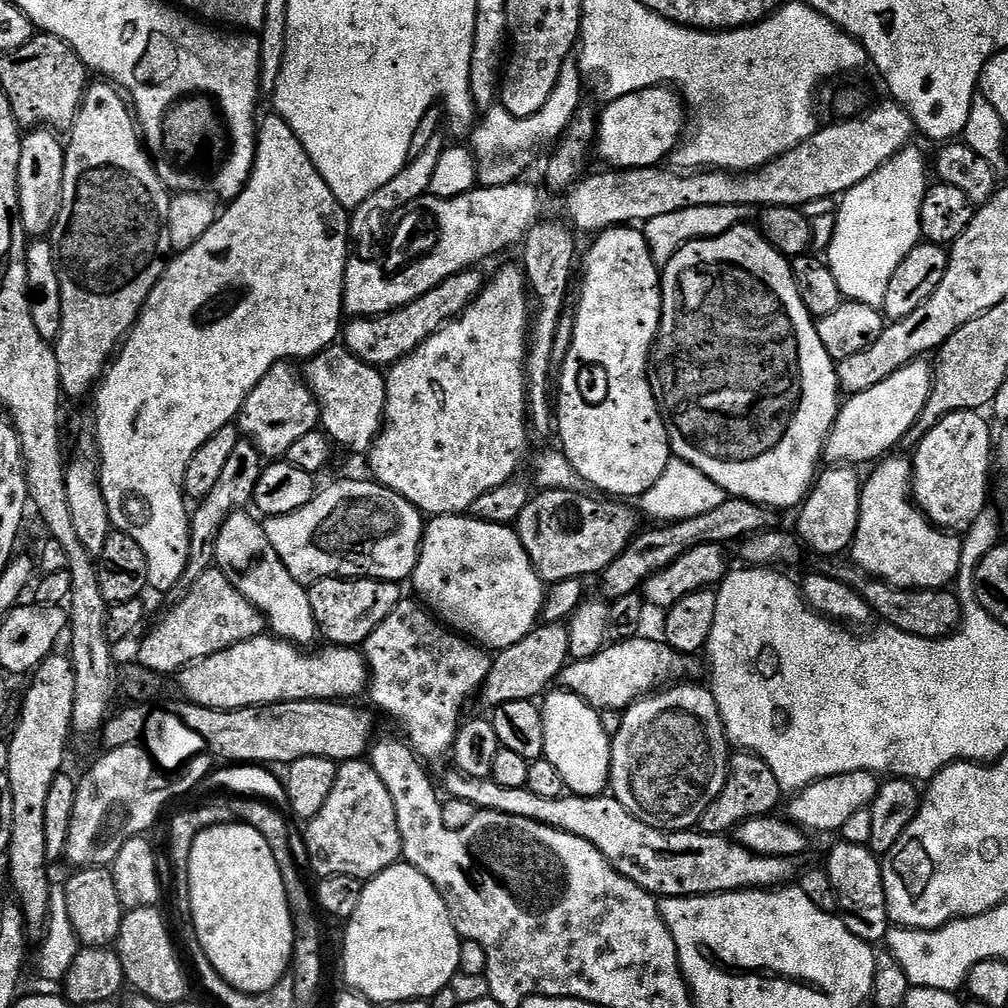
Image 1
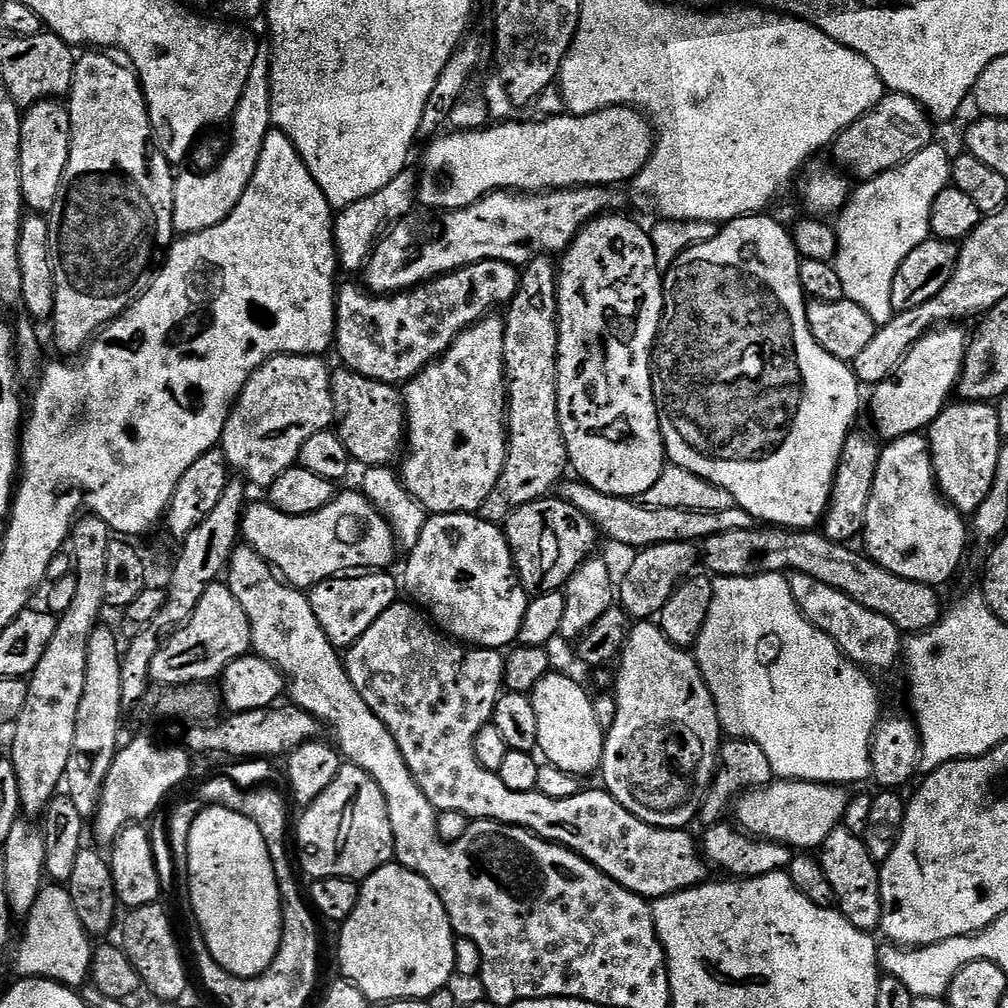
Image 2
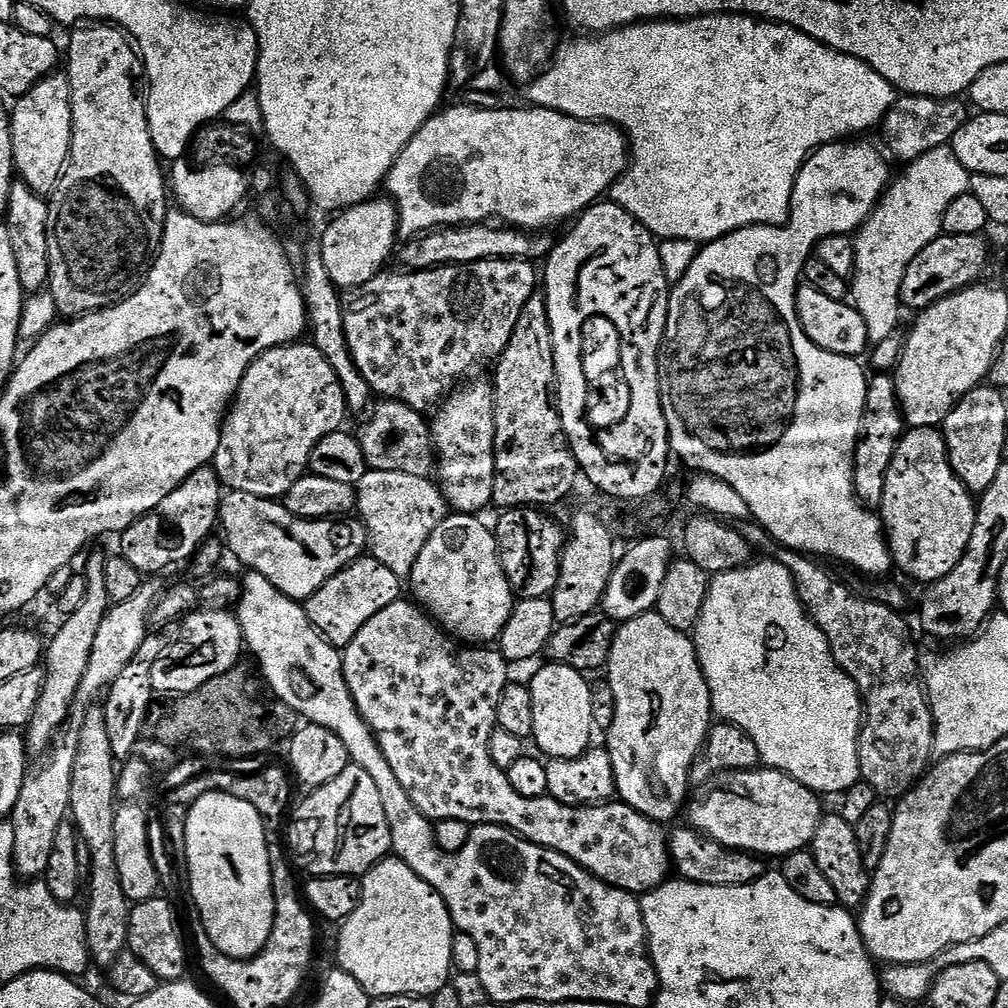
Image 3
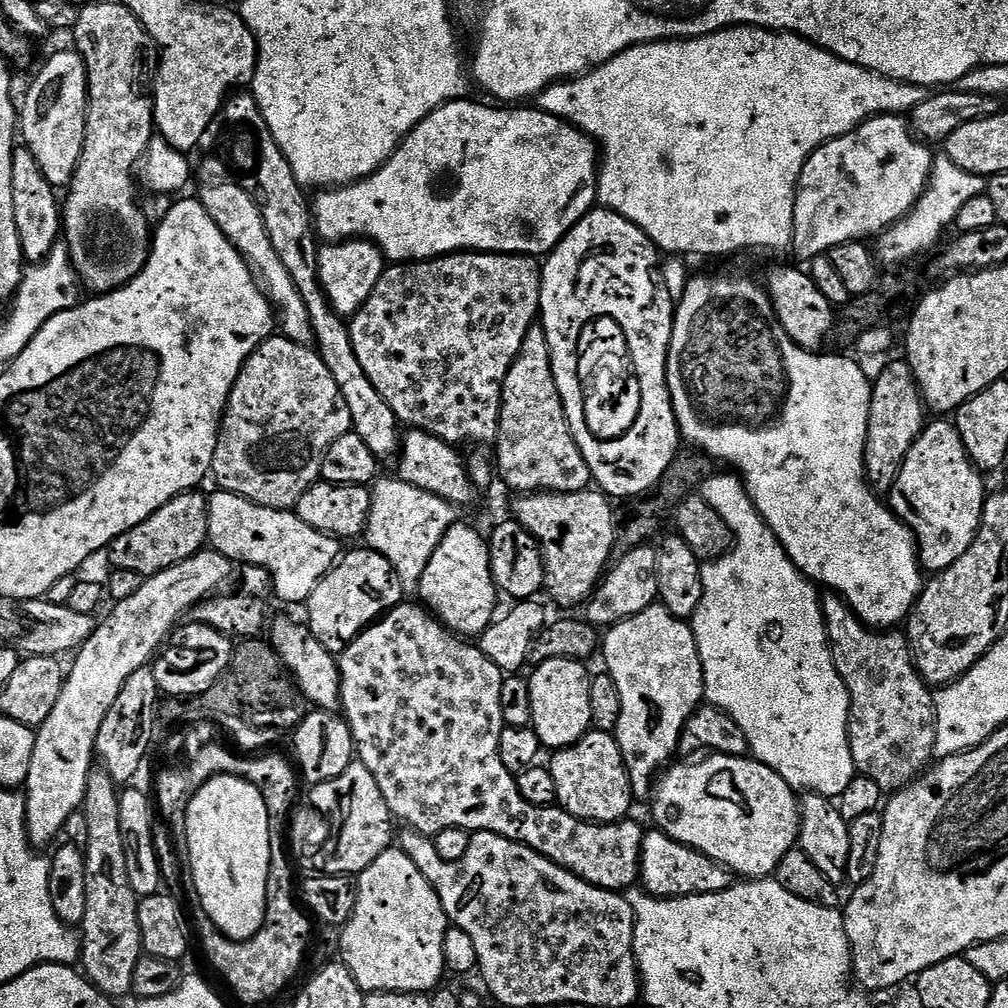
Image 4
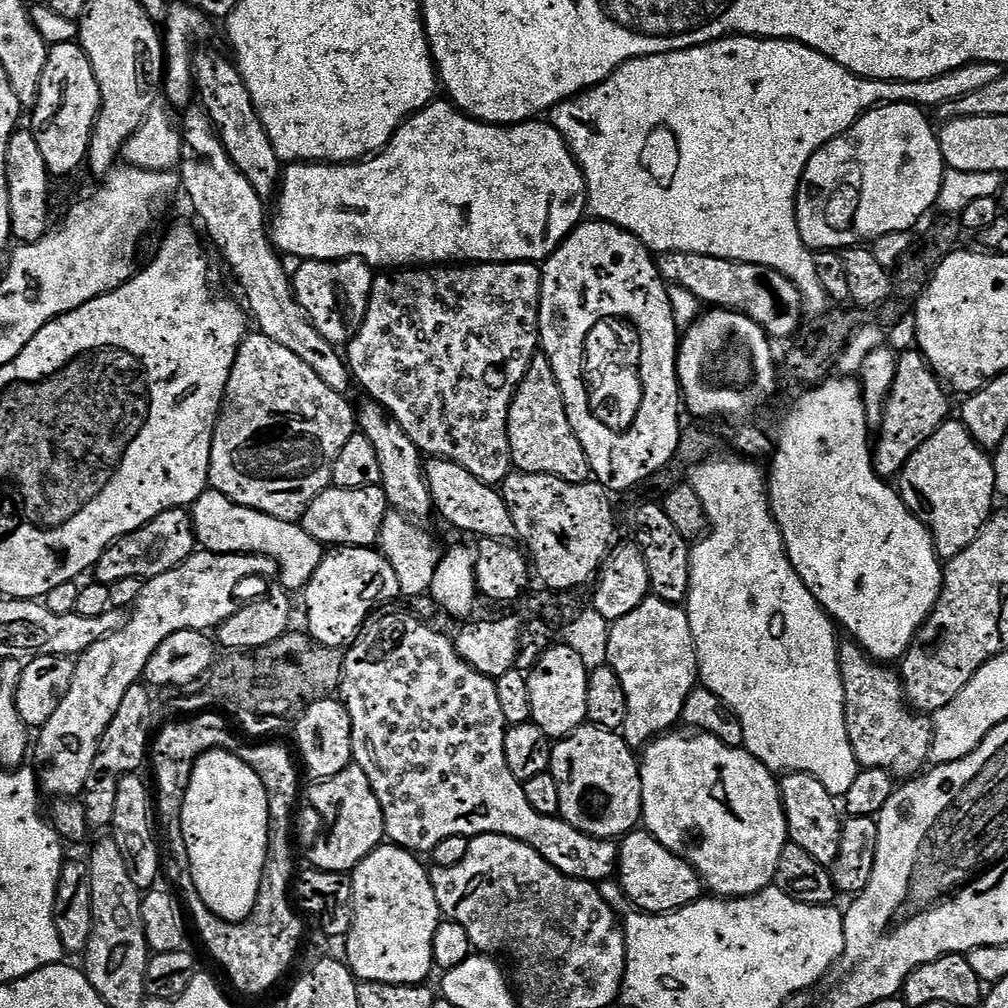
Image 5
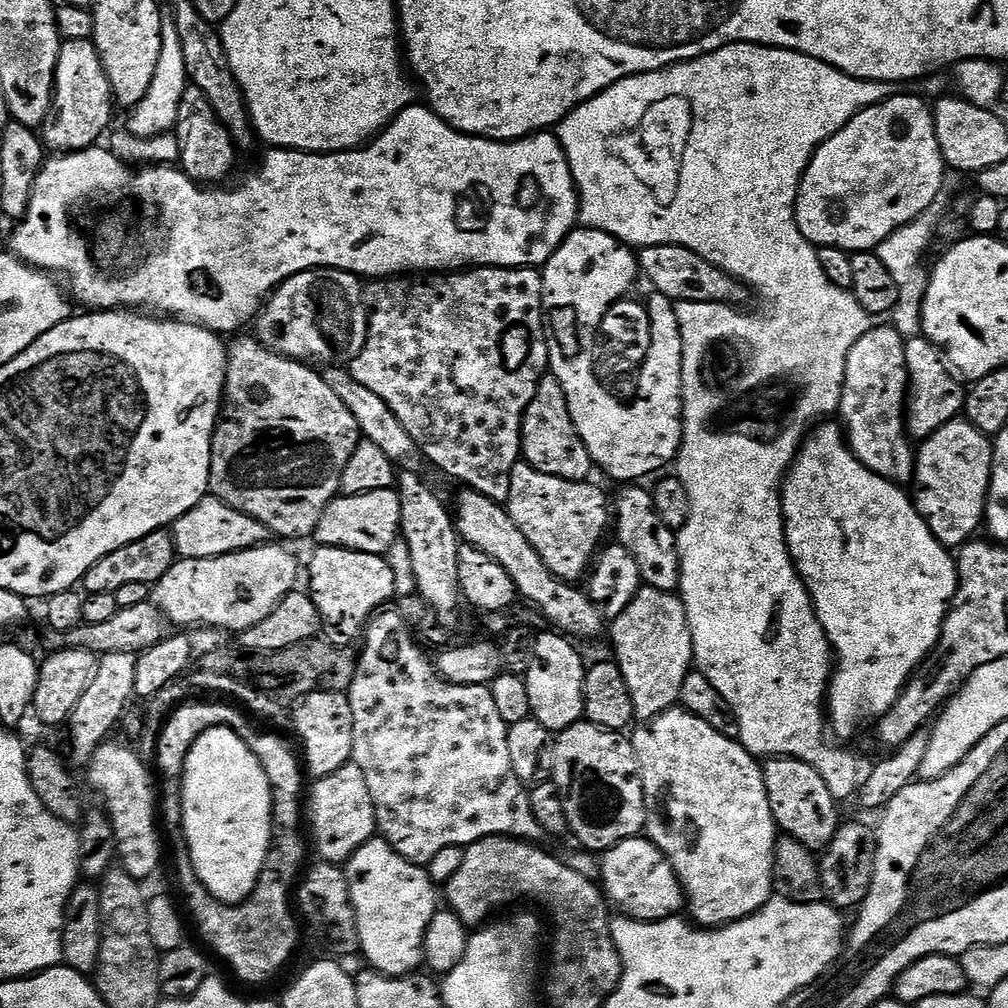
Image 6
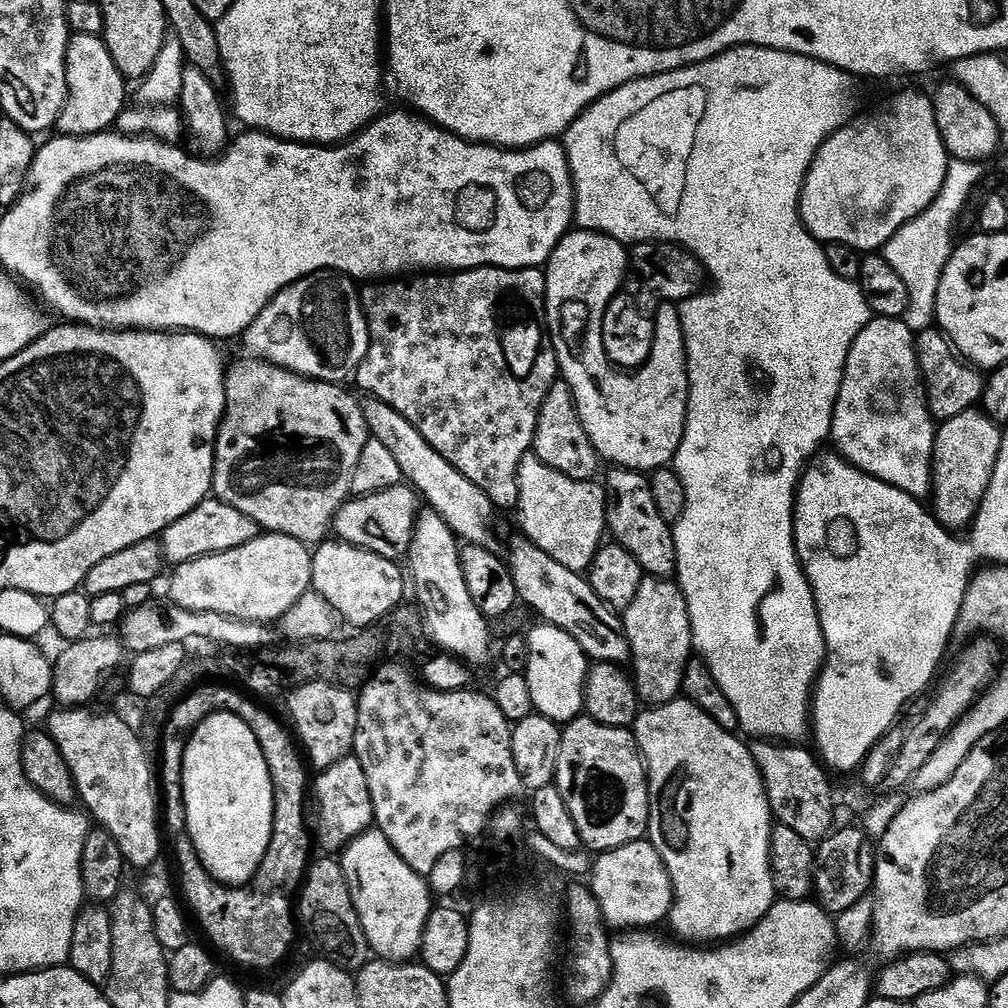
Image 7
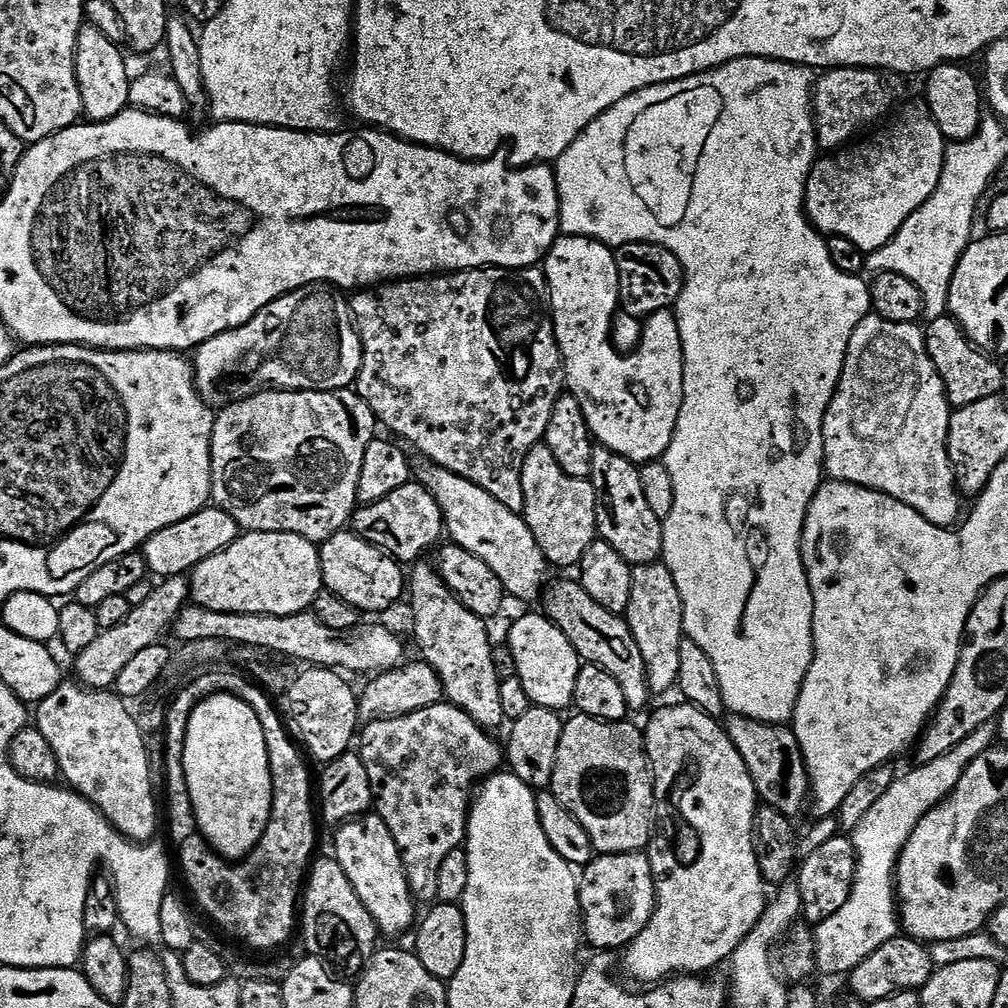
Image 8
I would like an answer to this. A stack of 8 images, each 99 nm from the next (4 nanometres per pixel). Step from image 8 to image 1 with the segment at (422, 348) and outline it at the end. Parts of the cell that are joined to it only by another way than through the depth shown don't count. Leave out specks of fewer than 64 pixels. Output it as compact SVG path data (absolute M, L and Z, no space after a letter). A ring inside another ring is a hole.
M465 270L454 274L434 286L434 290L422 294L422 298L393 312L349 319L342 328L343 347L362 362L371 364L373 368L384 370L396 364L409 356L422 342L426 342L426 338L430 338L438 329L446 327L450 321L468 309L468 305L479 296L486 283L486 276L476 271L480 270Z

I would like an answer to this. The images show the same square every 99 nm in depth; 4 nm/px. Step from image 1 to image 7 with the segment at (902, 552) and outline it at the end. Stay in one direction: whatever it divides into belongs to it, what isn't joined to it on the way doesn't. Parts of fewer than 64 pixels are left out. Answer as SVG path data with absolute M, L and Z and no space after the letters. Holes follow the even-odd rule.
M983 410L963 412L954 418L943 421L937 427L936 441L932 451L932 491L930 493L931 507L934 515L945 528L949 530L967 529L972 521L976 519L976 512L984 500L986 490L992 481L992 475L998 462L998 454L1005 437L1000 433L1001 425L993 420Z

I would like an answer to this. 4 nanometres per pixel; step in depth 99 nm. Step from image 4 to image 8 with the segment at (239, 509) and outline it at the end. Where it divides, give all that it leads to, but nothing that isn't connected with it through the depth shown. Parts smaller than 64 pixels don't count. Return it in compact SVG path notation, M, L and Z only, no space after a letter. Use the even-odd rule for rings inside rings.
M206 506L190 518L182 518L182 522L174 522L174 526L166 526L158 530L158 534L151 536L142 545L142 551L148 563L149 573L153 577L182 576L198 568L200 563L210 558L210 554L218 554L226 550L226 546L234 543L241 534L240 524L234 522L230 514L215 506Z

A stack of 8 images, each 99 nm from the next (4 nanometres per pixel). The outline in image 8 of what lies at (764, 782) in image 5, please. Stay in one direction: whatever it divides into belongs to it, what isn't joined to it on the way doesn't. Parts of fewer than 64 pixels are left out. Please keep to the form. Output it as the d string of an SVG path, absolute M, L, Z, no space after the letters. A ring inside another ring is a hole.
M679 702L669 708L660 708L648 720L648 728L643 729L644 748L648 752L648 762L652 770L652 789L656 795L656 807L654 809L655 832L650 841L650 851L647 858L652 863L652 877L656 880L656 908L652 911L650 922L628 943L623 949L624 972L632 980L641 980L641 985L655 986L665 978L675 977L677 974L708 974L711 968L716 968L720 963L731 961L732 956L738 950L740 943L754 930L758 918L762 918L766 903L766 885L756 857L756 810L758 797L756 787L750 778L750 770L746 770L746 762L742 762L742 754L730 742L725 725L717 717L708 716L702 710L698 710L692 704Z

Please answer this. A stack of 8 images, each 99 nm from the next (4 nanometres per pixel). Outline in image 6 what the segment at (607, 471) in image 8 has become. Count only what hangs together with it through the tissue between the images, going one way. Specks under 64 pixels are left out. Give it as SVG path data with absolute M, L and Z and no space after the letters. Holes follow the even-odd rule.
M624 486L620 497L614 500L615 539L630 554L634 554L634 562L638 562L641 581L647 587L663 592L676 592L680 587L680 547L676 544L677 533L662 518L658 518L658 510L654 506L651 491L644 486Z

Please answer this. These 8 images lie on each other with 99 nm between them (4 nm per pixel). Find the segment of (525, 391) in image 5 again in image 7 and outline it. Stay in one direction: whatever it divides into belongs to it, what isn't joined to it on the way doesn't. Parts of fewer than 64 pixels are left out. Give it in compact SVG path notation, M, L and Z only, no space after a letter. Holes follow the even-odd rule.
M557 379L546 394L546 402L542 402L542 410L536 427L536 437L532 443L536 457L543 464L566 474L575 480L595 481L596 471L602 465L602 457L596 453L586 430L582 426L582 418L576 409L570 386L564 379Z

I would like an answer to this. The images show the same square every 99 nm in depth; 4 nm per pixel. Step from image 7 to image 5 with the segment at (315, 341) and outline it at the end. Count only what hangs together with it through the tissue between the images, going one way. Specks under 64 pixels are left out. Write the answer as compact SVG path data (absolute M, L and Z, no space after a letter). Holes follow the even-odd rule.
M351 256L345 260L305 260L297 272L291 273L292 293L306 310L312 325L326 342L347 346L358 334L366 318L368 299L372 293L374 269L364 260Z

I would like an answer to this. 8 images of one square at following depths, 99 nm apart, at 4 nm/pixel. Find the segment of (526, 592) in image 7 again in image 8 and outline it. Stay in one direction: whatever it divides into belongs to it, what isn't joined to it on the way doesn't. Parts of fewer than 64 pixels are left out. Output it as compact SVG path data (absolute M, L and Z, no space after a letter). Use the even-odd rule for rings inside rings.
M575 579L554 580L542 593L543 615L553 620L562 634L566 634L581 661L602 666L602 670L618 678L618 686L622 686L622 691L626 693L626 702L633 713L642 711L648 699L653 699L654 693L648 686L642 650L638 650L638 642L634 642L627 619L619 612L606 610L606 606L598 606L598 602L594 602L594 598L590 598L590 594L586 594L586 590Z

